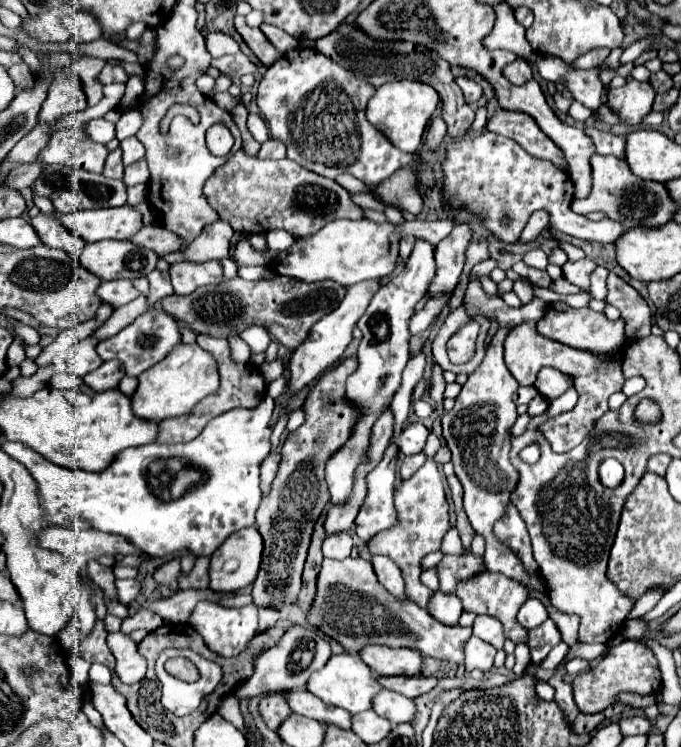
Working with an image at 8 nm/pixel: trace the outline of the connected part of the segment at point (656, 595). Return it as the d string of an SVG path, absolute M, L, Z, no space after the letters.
M650 590L650 594L646 594L646 596L642 596L636 604L634 604L634 608L630 610L630 614L628 614L628 620L630 618L636 618L636 616L642 616L642 614L646 614L646 612L650 612L656 604L658 604L658 600L662 598L662 594L660 592L656 592L656 590Z

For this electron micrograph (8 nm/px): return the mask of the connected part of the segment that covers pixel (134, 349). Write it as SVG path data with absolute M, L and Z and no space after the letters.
M148 310L142 316L138 316L130 326L126 326L122 332L118 332L114 338L102 340L98 344L98 354L102 360L120 360L124 364L128 376L138 376L144 370L158 364L162 358L166 358L166 354L178 342L180 342L180 332L178 332L176 320L166 312Z

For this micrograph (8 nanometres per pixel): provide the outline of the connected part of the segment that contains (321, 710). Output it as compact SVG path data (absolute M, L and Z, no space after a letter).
M292 690L292 692L286 692L286 698L290 702L292 712L296 712L296 714L318 720L320 724L334 724L334 726L338 726L342 730L350 730L350 726L352 726L352 722L350 722L352 716L350 716L348 710L328 706L310 692Z

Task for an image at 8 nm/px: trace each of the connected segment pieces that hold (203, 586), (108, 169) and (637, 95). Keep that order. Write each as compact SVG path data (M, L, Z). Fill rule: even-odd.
M196 558L192 572L188 576L180 576L180 588L208 590L208 564L210 564L210 558Z
M114 150L108 154L106 158L106 164L104 164L104 172L102 172L106 178L116 178L116 180L122 180L122 174L124 174L124 166L122 166L122 150Z
M628 80L624 86L610 90L608 104L618 112L622 120L636 126L652 110L654 90L648 82Z

